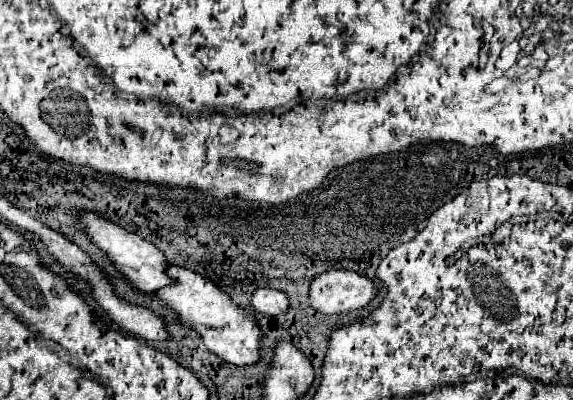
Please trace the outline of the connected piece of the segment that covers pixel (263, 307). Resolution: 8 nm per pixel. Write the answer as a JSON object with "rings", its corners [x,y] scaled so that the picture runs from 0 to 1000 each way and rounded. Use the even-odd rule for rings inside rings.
{"rings":[[[452,718],[438,733],[435,773],[442,783],[462,783],[462,788],[487,788],[504,768],[501,743],[473,718]]]}

